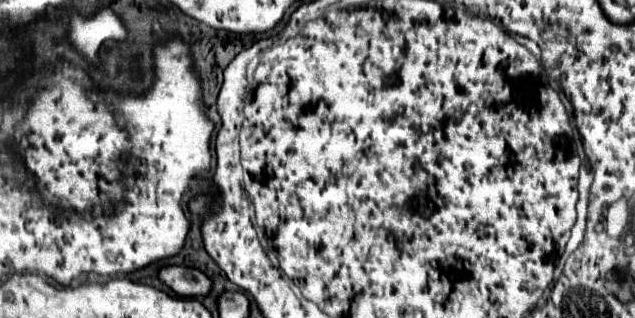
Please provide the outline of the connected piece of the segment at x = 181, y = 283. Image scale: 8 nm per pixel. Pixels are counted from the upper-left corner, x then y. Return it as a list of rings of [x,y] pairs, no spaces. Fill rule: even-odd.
[[[165,266],[159,270],[159,280],[185,298],[205,296],[211,290],[211,280],[197,268],[187,266]]]

